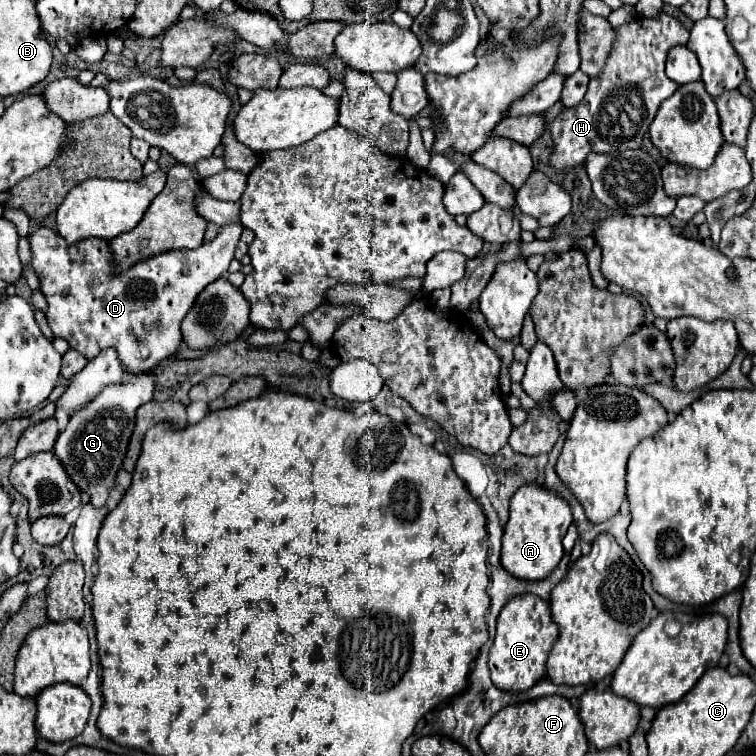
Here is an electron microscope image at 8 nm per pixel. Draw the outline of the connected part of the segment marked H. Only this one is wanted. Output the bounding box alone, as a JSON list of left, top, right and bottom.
[551,13,689,171]

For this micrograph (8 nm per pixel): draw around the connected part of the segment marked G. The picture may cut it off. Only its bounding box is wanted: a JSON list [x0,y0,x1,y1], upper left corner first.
[55,373,157,505]

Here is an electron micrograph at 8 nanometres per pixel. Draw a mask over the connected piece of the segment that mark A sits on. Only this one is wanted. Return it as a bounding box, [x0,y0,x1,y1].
[501,485,573,581]

